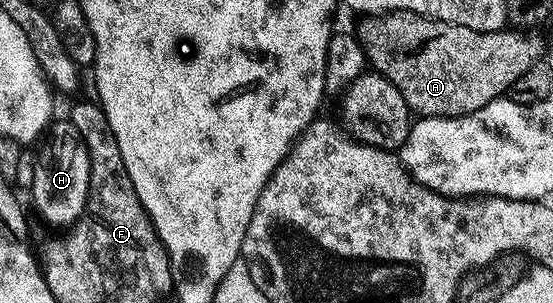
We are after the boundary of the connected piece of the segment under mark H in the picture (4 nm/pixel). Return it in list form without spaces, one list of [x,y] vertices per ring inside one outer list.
[[[68,119],[53,120],[43,141],[44,146],[35,150],[34,183],[30,190],[32,205],[46,224],[71,227],[83,215],[88,202],[88,184],[92,166],[88,158],[88,148],[85,147],[80,132]]]

